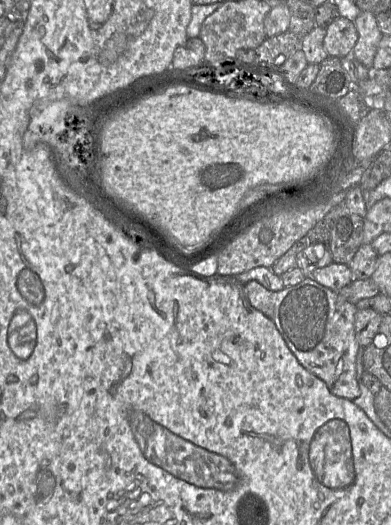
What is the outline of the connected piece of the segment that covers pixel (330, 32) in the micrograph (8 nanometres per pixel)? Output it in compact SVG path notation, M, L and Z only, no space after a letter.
M340 16L326 28L324 48L329 56L343 58L353 51L357 40L354 22Z

